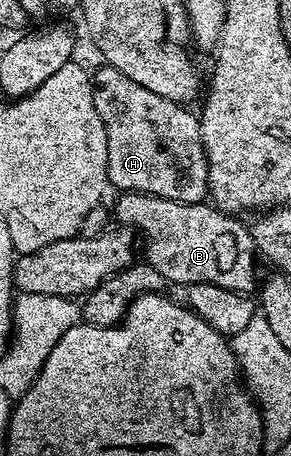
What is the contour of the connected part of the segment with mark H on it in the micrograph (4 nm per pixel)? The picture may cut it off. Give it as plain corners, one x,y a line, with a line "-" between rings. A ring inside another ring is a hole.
102,65
92,75
92,101
107,133
108,180
119,192
147,193
184,204
202,203
208,195
209,171
202,150
200,119
184,105
177,105
146,90
119,73
114,67

